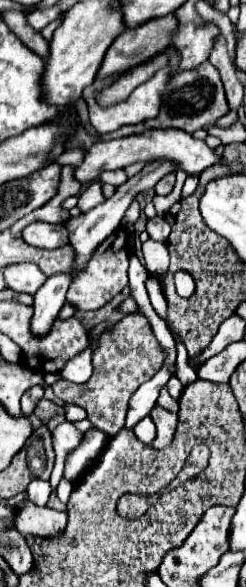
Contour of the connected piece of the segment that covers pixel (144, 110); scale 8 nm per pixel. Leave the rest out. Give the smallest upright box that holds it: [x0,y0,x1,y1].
[82,69,168,133]

